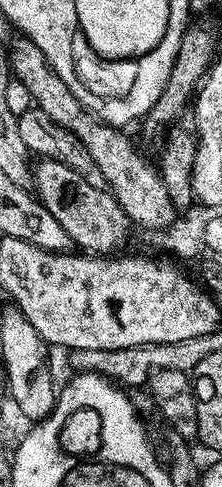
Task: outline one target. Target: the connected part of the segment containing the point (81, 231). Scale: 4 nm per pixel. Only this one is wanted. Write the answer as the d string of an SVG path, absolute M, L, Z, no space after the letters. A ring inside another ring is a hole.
M37 159L32 170L32 188L36 199L42 206L46 206L46 210L50 210L50 214L54 214L55 220L62 225L62 230L66 230L73 245L85 253L119 253L119 248L127 242L128 235L134 232L132 221L124 213L122 206L118 206L111 192L90 186L90 182L82 178L82 174L62 162Z

